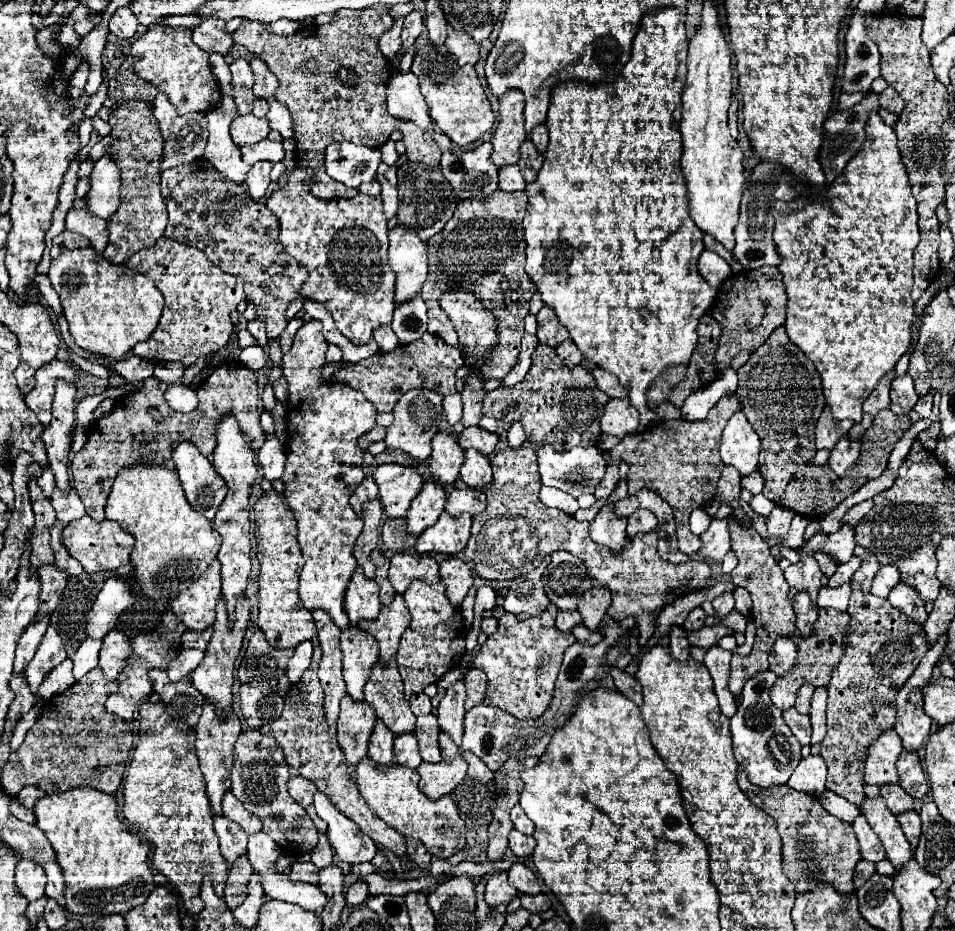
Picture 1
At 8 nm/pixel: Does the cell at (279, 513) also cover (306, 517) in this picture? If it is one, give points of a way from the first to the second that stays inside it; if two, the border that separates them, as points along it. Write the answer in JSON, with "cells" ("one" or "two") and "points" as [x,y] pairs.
{"cells":"two","points":[[283,493],[286,496],[287,504],[289,505],[289,508],[293,510],[295,520],[297,521],[297,542],[301,547],[303,558]]}

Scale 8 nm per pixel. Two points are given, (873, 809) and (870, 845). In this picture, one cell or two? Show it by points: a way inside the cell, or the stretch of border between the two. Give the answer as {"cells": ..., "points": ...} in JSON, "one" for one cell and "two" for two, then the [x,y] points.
{"cells":"two","points":[[862,813],[865,815],[869,826],[871,826],[879,840],[883,843],[886,859]]}

